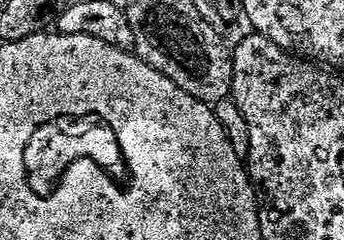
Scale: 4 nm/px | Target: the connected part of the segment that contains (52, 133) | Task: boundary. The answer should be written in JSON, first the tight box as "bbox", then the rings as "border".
{"bbox":[20,111,127,199],"border":[[[67,111],[67,121],[57,121],[57,129],[41,129],[39,133],[29,127],[21,135],[20,141],[27,141],[27,171],[31,173],[31,185],[35,185],[35,193],[47,193],[48,199],[54,196],[58,185],[62,185],[61,175],[66,175],[67,168],[82,165],[97,165],[106,170],[117,185],[126,188],[127,164],[122,157],[116,136],[109,125],[99,125],[99,121],[79,121],[75,111]]]}

